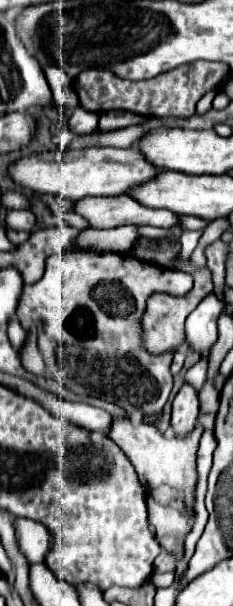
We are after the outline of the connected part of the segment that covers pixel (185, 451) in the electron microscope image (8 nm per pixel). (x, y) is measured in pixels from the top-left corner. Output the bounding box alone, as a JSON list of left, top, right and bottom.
[111,418,203,554]

